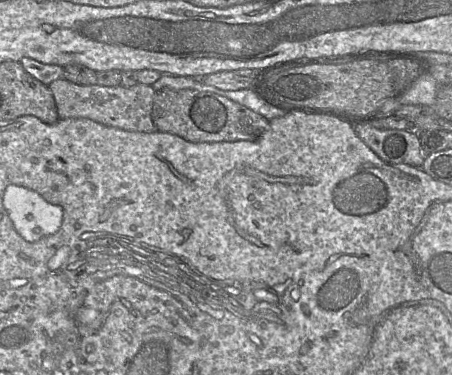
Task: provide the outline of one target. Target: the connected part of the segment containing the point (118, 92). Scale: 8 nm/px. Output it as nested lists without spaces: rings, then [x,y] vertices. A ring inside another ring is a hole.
[[[61,78],[50,83],[48,87],[53,94],[59,119],[87,118],[126,131],[157,131],[151,117],[156,91],[151,85],[137,83],[128,88],[121,85],[80,85]]]

